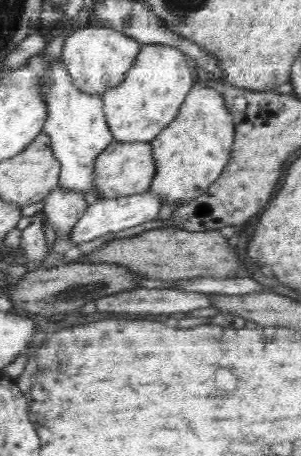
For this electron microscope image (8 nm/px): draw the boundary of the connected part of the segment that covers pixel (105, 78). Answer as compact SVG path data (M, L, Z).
M89 22L65 38L62 44L61 60L67 67L72 84L75 87L89 94L99 94L102 96L109 88L115 87L121 82L120 79L123 78L123 74L127 72L128 67L135 60L135 54L139 52L139 46L140 43L138 41L123 31L117 31L115 28L107 27L105 24Z

